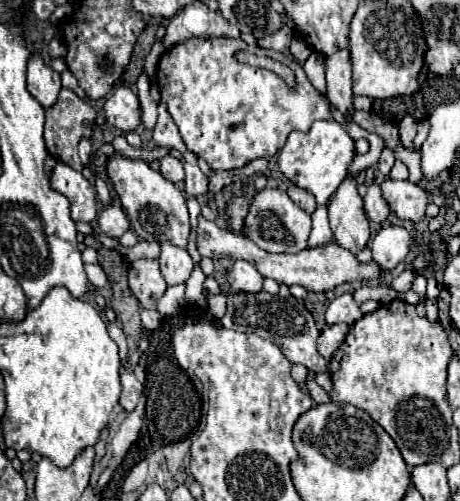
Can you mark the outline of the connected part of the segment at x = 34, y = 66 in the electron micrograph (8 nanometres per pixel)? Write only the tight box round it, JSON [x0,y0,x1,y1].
[27,54,61,108]

